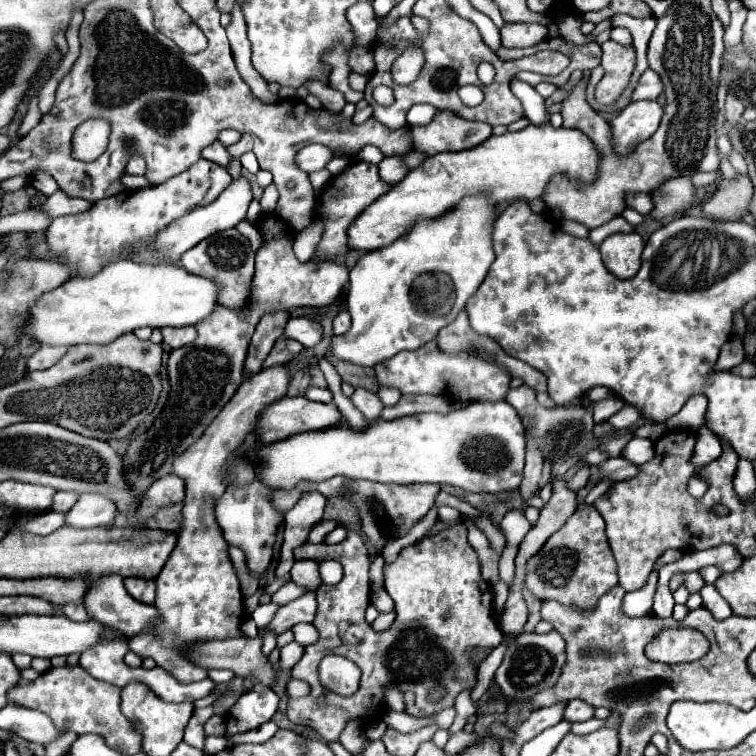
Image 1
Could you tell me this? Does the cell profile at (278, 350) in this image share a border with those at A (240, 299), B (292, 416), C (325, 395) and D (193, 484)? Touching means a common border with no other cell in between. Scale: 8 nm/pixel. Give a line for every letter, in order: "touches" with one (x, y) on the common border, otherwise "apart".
A: apart
B: apart
C: apart
D: touches (274, 366)

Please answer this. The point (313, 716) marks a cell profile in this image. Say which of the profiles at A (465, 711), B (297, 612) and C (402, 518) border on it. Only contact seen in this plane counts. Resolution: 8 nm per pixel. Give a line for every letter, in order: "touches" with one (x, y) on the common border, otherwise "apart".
A: touches (459, 693)
B: touches (316, 606)
C: touches (368, 576)

